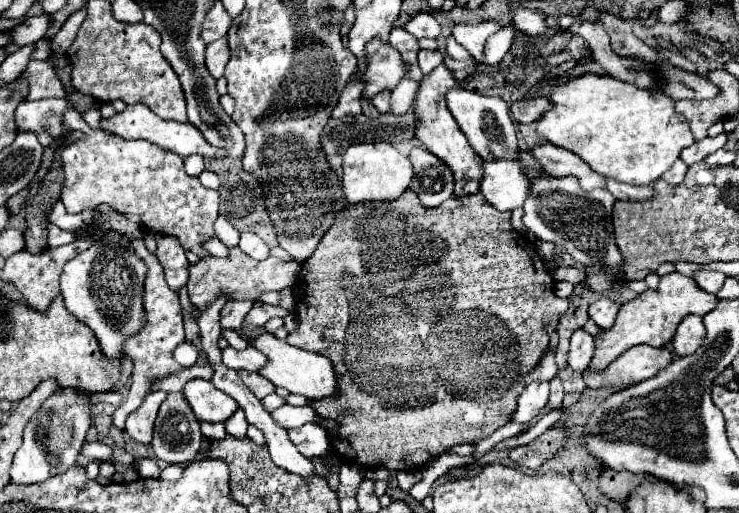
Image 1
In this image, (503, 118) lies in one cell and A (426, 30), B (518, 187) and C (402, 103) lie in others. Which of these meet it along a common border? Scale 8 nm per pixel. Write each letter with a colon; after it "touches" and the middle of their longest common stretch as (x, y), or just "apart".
A: apart
B: touches (504, 158)
C: apart

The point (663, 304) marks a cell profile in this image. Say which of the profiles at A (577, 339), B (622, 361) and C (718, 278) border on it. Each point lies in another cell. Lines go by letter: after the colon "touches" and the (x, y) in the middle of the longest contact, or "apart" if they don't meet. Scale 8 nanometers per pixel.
A: touches (593, 352)
B: touches (624, 351)
C: touches (701, 287)

